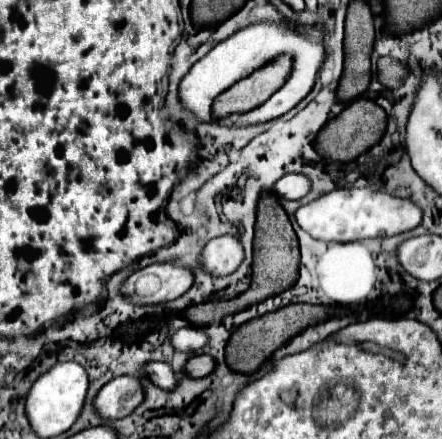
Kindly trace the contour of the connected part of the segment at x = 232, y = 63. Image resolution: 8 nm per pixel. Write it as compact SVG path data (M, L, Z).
M266 21L264 23L254 23L254 25L246 27L246 29L240 29L232 37L218 43L206 57L202 57L198 63L192 65L192 69L180 81L180 89L178 89L178 97L180 97L182 107L188 109L192 115L196 115L204 123L214 121L214 117L210 113L212 101L222 91L230 89L234 83L248 77L256 69L268 65L270 61L274 61L280 55L288 55L292 59L292 73L286 79L286 83L282 85L282 89L278 89L260 107L256 107L256 109L252 109L248 113L230 115L226 119L220 119L218 123L228 125L228 127L232 127L232 125L248 127L248 125L258 125L258 123L266 123L266 121L272 121L276 117L282 117L292 107L296 107L310 93L310 89L314 87L314 79L316 79L316 73L318 73L320 65L324 63L326 51L324 51L322 41L316 41L314 33L306 33L304 29L296 29L296 27L278 27L278 25L266 23Z

